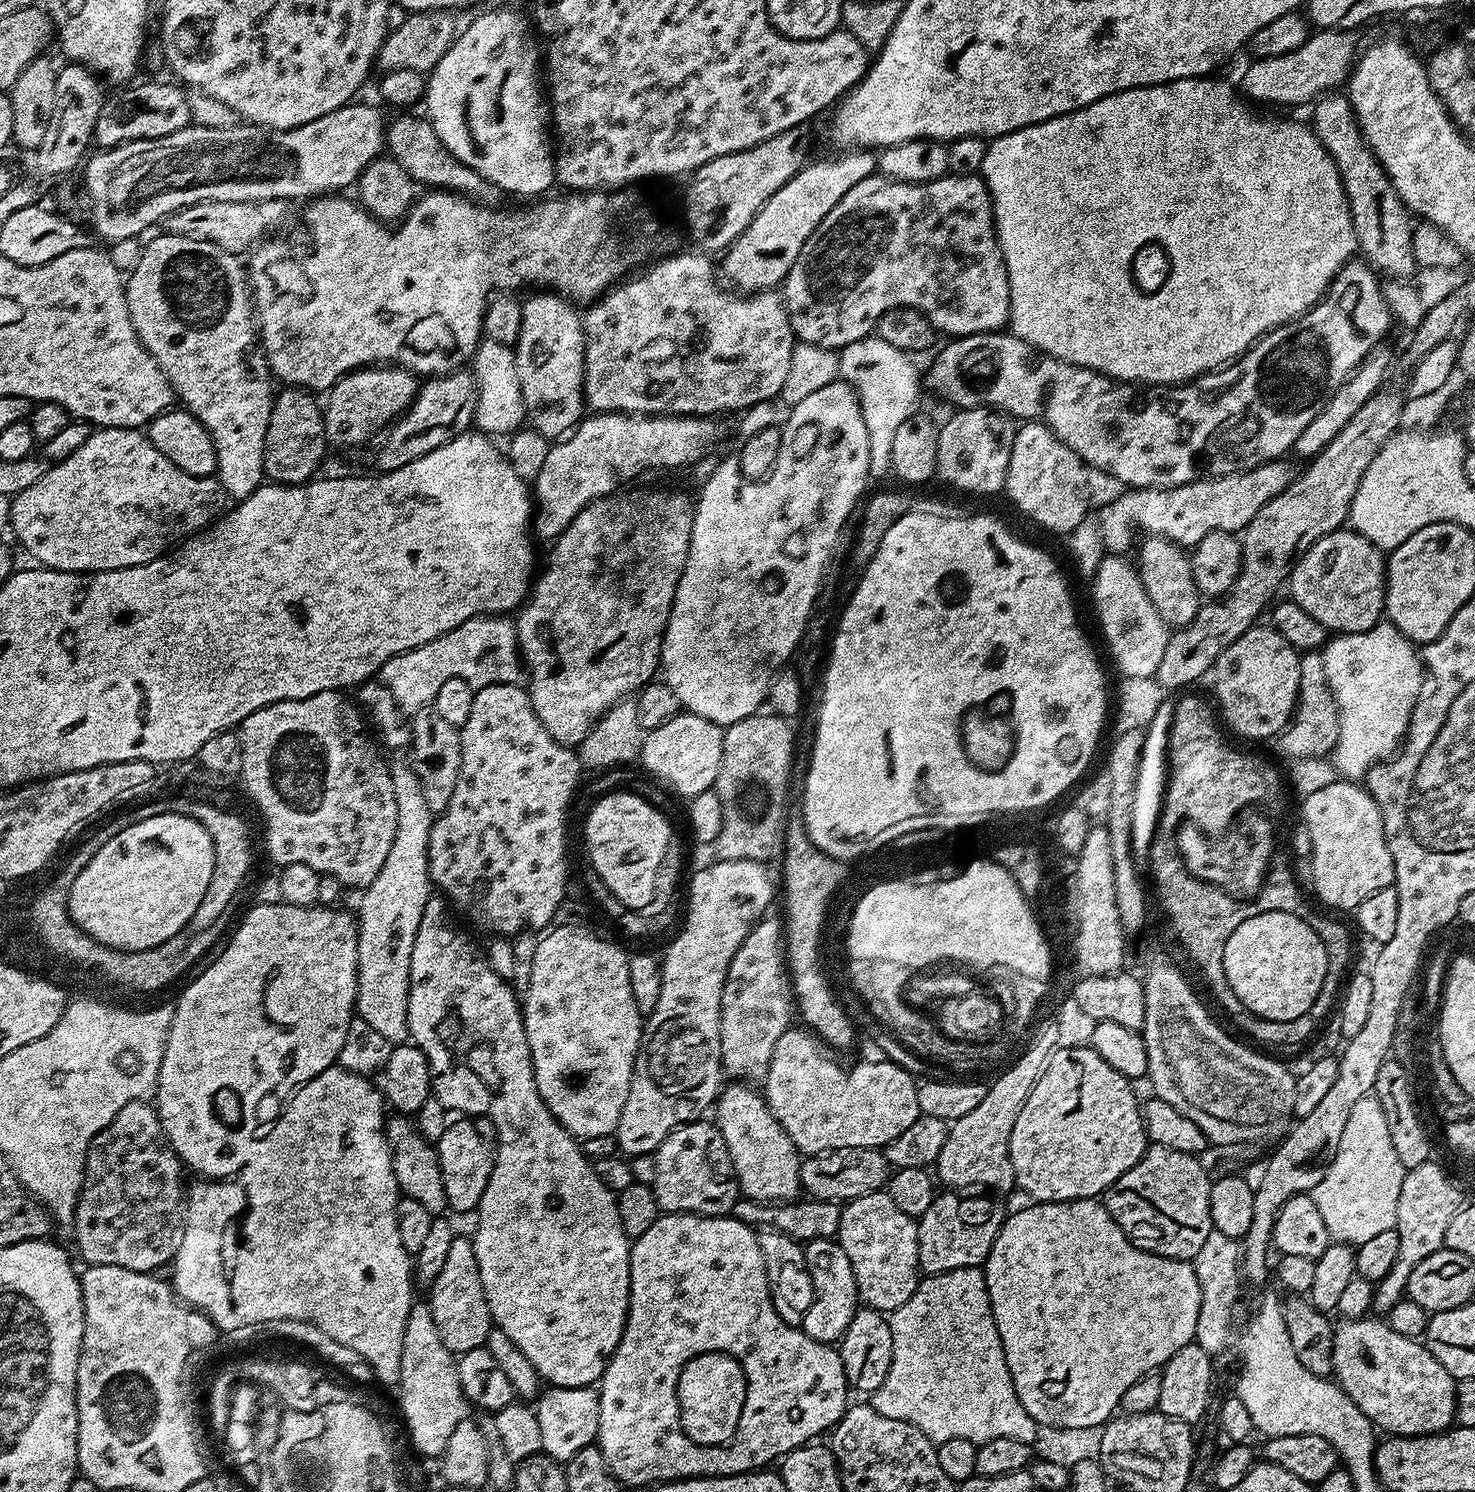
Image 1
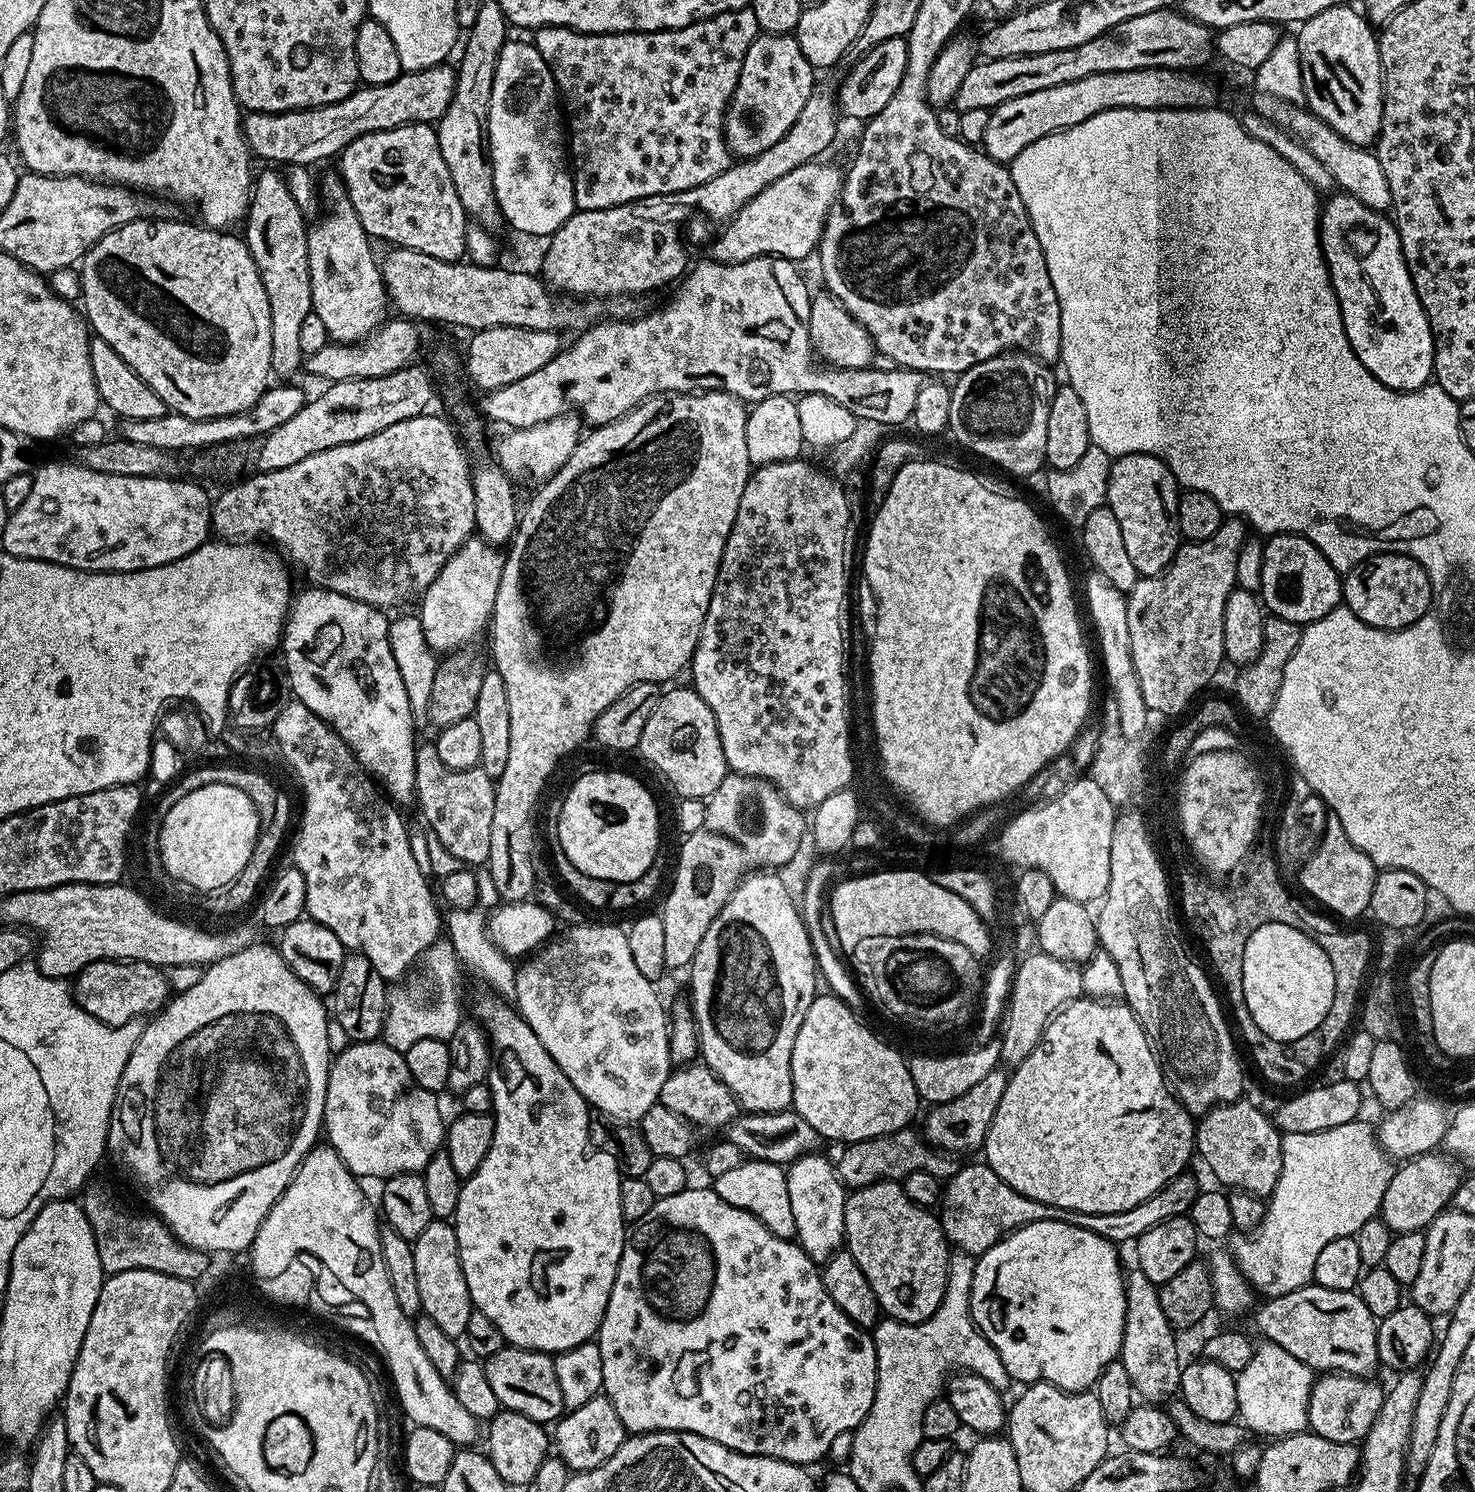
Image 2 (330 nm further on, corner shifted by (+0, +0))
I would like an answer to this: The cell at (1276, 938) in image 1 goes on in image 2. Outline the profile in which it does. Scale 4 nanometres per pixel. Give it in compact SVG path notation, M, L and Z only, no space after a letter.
M1273 923L1259 925L1250 934L1247 946L1244 997L1246 1010L1250 1010L1250 1018L1254 1018L1258 1030L1278 1042L1289 1044L1319 1029L1330 1010L1330 1002L1334 1002L1334 966L1330 966L1330 958L1326 958L1322 946L1302 929Z

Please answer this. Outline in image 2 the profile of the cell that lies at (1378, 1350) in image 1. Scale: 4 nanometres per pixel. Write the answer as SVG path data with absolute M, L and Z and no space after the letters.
M1311 1282L1298 1290L1290 1290L1290 1294L1273 1296L1263 1301L1260 1309L1257 1307L1256 1328L1264 1335L1265 1341L1282 1346L1286 1354L1294 1354L1298 1362L1307 1364L1309 1368L1320 1374L1342 1372L1345 1376L1371 1377L1372 1371L1378 1368L1378 1338L1376 1337L1375 1316L1366 1310L1366 1302L1355 1291L1326 1290L1322 1286Z

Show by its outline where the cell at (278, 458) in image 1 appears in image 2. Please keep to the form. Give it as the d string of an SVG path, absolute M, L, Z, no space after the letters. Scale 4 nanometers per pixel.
M268 166L264 173L257 175L252 189L252 198L248 206L246 225L248 236L246 243L252 252L254 262L260 271L264 289L270 302L272 314L272 371L280 378L292 378L296 371L301 371L305 354L299 345L302 320L312 312L312 295L310 294L310 266L308 265L308 228L306 219L300 212L294 195L288 189L288 181L275 172L275 167Z

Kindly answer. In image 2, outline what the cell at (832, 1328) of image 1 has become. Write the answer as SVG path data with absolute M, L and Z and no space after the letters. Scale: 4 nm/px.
M813 1154L798 1158L794 1163L787 1165L786 1175L788 1178L788 1189L790 1190L790 1210L794 1210L794 1226L796 1227L795 1241L800 1245L800 1248L809 1256L811 1260L818 1266L823 1266L831 1256L842 1248L845 1243L844 1238L844 1202L846 1199L846 1189L844 1183L836 1176L836 1169L831 1159L827 1160L824 1154Z

